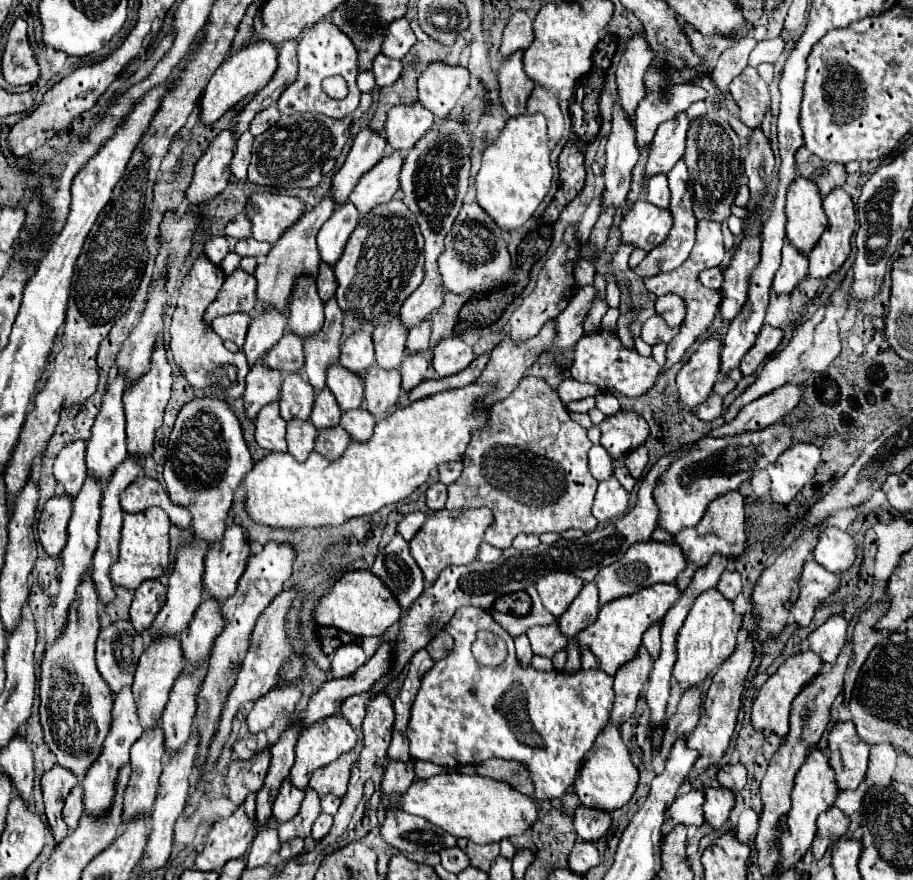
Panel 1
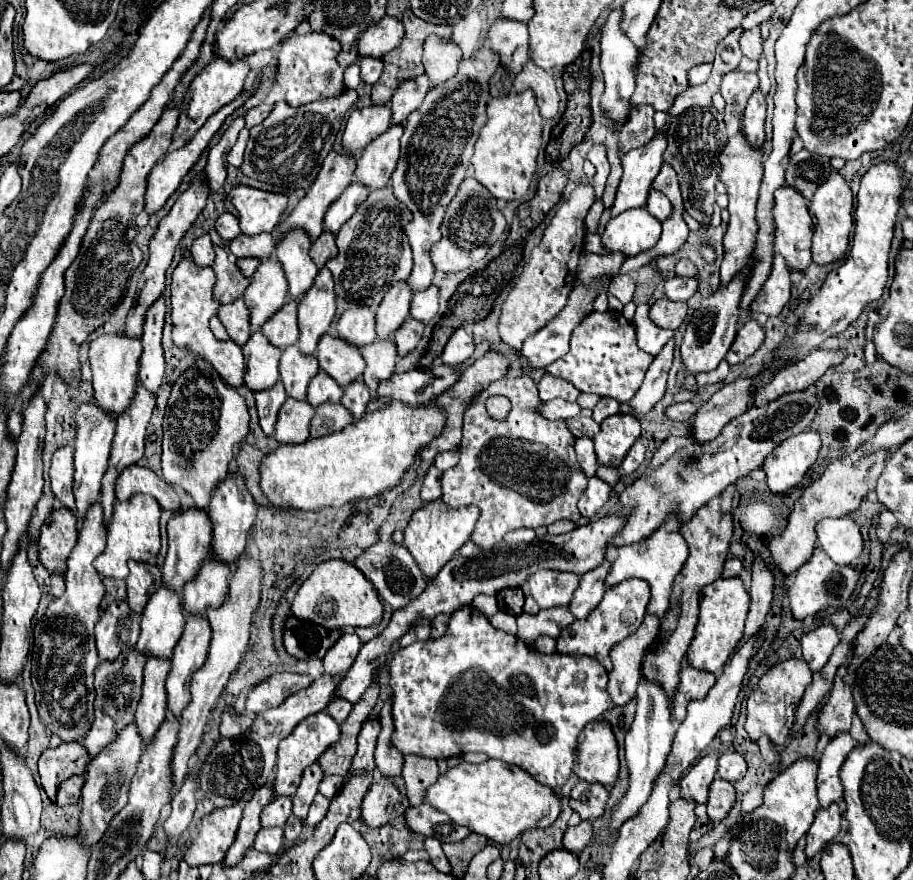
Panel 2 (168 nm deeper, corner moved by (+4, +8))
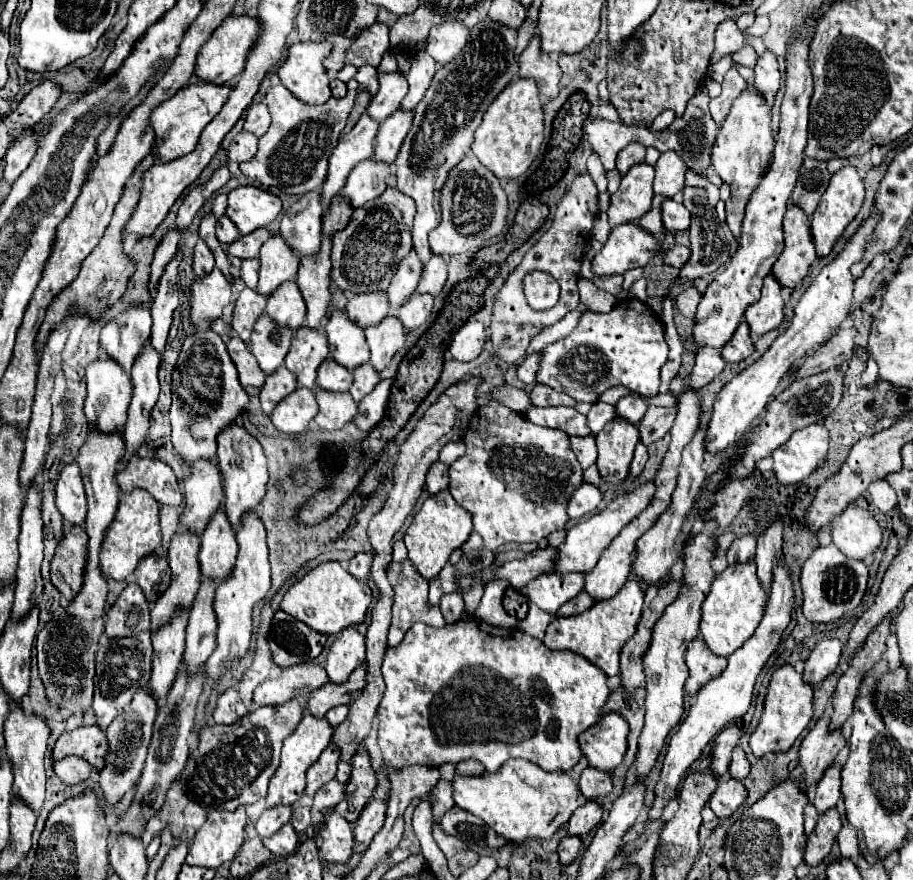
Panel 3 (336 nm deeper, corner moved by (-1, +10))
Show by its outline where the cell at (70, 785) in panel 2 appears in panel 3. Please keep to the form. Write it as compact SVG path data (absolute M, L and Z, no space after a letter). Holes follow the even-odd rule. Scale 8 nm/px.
M70 756L66 760L60 760L58 764L54 764L54 772L56 776L66 784L66 786L74 786L84 782L90 776L90 766L84 760L78 760L76 756Z

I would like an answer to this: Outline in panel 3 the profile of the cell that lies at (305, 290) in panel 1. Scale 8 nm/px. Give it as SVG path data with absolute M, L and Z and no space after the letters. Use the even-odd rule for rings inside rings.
M318 190L304 194L284 212L280 236L298 258L318 254L322 240L322 214L324 208L318 204Z

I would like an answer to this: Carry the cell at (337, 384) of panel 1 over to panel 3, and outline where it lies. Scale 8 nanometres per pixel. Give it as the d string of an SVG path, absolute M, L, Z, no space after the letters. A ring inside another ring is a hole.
M332 312L324 330L330 344L330 358L344 368L354 370L370 360L364 330L350 322L344 312Z

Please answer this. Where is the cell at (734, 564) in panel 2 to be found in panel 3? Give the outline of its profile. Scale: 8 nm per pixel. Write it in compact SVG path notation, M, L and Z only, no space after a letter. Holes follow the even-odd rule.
M742 536L738 540L732 542L730 550L728 550L728 564L744 564L748 560L754 560L754 552L756 552L756 538L754 536Z

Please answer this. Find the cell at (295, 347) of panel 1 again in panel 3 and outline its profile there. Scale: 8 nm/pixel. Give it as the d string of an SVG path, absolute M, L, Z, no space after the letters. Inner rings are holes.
M296 282L282 284L282 288L278 288L278 292L274 292L274 296L268 298L266 314L278 326L290 328L292 332L296 332L304 324L306 306L304 306L302 294L298 292Z

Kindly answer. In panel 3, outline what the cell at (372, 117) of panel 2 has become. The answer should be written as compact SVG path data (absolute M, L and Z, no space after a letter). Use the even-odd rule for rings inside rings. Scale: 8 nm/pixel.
M400 72L380 74L380 88L372 96L366 108L368 116L374 118L376 122L384 122L400 108L400 102L404 100L406 92L408 92L408 82Z

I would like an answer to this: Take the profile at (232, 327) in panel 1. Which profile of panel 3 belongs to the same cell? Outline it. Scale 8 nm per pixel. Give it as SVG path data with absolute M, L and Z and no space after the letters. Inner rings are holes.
M244 288L236 300L236 308L234 308L234 316L232 316L232 328L234 332L246 342L250 344L250 334L252 328L258 320L258 316L264 312L266 308L266 298L258 296L258 292Z

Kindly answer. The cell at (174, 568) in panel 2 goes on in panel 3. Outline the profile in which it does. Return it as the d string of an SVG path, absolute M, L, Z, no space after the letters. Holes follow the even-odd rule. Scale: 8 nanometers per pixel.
M192 464L190 478L184 480L186 508L180 516L180 528L198 534L222 506L222 484L218 484L218 468L214 464Z

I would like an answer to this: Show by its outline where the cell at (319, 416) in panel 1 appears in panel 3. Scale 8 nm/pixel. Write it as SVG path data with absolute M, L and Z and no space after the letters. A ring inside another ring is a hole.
M326 358L320 368L318 368L318 378L316 378L316 386L328 392L348 392L348 388L352 386L352 372L342 368L338 362Z

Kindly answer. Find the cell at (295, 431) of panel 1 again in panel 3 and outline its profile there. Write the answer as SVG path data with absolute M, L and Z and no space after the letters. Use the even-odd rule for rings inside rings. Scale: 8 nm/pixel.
M296 388L278 408L272 412L272 424L284 434L302 434L308 430L310 420L318 414L314 392Z

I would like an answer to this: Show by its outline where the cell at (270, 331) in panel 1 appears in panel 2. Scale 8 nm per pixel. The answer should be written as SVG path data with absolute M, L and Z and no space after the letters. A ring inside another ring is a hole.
M269 256L259 264L243 294L251 312L251 332L261 330L261 326L285 304L287 292L289 288L285 286L281 262L277 262L277 256Z

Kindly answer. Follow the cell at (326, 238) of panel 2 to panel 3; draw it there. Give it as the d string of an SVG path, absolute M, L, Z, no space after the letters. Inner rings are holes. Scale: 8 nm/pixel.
M334 200L334 204L330 204L330 208L322 216L322 234L332 236L334 232L344 230L350 222L350 216L352 216L350 204L342 204L342 200Z

